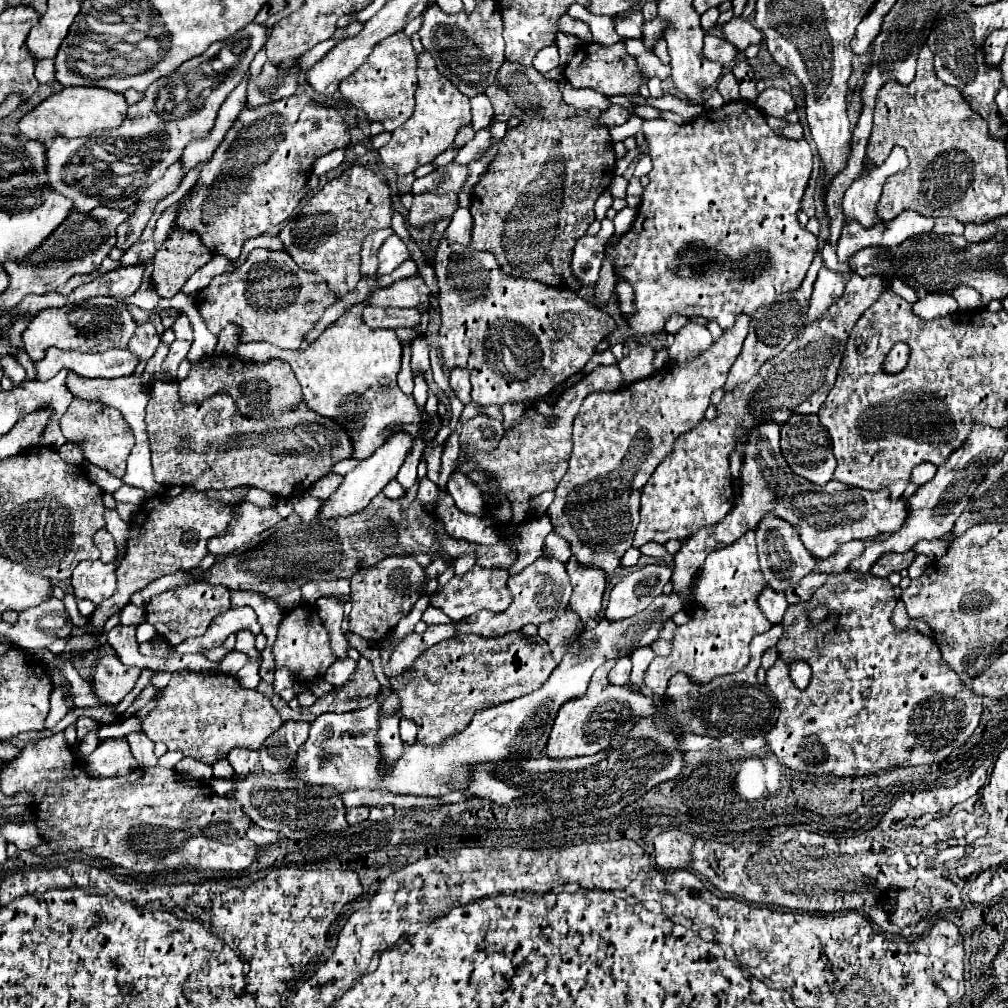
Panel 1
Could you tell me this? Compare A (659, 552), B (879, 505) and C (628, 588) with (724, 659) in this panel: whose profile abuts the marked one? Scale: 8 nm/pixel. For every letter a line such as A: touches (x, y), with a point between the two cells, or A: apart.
A: apart
B: touches (721, 548)
C: apart

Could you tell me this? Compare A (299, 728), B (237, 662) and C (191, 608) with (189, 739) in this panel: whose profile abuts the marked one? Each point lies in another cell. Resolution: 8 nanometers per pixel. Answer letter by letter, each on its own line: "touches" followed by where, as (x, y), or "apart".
A: touches (270, 736)
B: touches (227, 673)
C: apart

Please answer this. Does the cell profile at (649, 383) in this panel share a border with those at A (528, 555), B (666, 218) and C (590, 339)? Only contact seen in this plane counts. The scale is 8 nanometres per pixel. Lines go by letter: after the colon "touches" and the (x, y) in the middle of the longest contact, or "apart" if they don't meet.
A: touches (550, 520)
B: touches (735, 320)
C: apart

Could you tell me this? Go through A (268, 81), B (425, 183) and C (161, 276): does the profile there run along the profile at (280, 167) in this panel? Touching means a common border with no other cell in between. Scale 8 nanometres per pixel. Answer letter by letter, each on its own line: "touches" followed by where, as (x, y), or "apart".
A: touches (270, 102)
B: apart
C: touches (190, 233)

